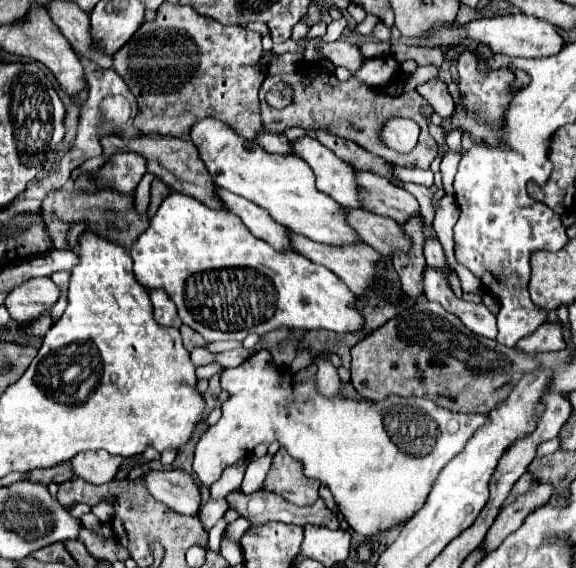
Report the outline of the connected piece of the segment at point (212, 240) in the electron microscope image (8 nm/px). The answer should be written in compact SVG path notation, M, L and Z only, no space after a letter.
M170 193L158 213L152 217L150 221L150 227L138 237L138 241L132 245L130 249L130 257L134 261L134 275L136 275L136 281L140 285L144 285L146 289L156 289L156 287L162 287L170 299L176 303L178 307L178 315L182 319L184 325L192 327L194 331L198 331L206 341L220 341L220 339L234 339L234 341L242 341L246 335L250 333L256 333L256 335L264 335L268 331L274 331L274 329L280 329L280 327L288 327L288 329L330 329L330 331L336 331L336 333L348 333L348 331L358 331L362 329L362 319L358 317L358 311L354 309L354 293L326 267L322 265L316 265L312 261L308 261L306 257L302 257L300 253L292 251L292 249L284 249L284 251L278 251L274 249L270 243L262 241L262 239L256 239L240 221L240 217L236 217L234 213L230 211L224 211L224 209L210 209L208 205L196 201L194 197L188 197L188 195L182 195L182 193Z

